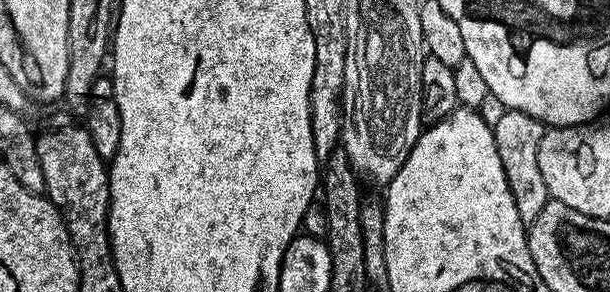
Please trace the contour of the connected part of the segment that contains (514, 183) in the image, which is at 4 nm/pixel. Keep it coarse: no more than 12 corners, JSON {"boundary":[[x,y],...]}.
{"boundary":[[504,109],[493,122],[517,216],[537,220],[549,201],[537,148],[545,126]]}

